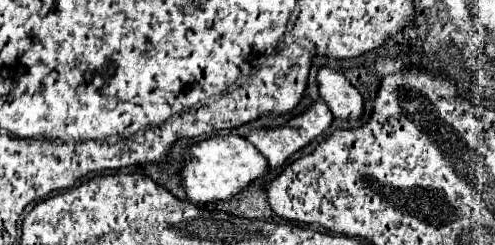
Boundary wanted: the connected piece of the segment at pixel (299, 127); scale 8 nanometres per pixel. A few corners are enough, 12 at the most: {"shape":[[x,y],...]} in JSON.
{"shape":[[323,98],[277,128],[255,128],[245,140],[269,166],[329,128],[333,114]]}

